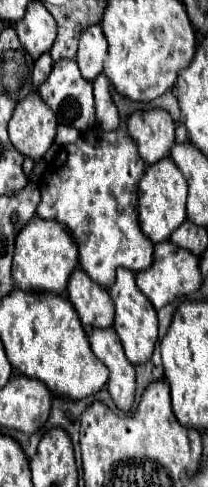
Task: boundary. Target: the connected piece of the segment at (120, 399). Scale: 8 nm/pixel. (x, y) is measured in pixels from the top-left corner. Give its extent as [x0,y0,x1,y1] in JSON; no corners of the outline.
[90,328,136,412]

